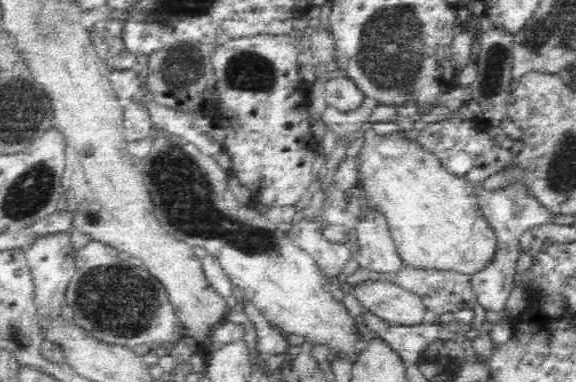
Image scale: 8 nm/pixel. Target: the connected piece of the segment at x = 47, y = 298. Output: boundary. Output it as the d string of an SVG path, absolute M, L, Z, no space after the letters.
M68 231L54 234L54 236L46 236L38 244L34 244L33 248L24 251L25 258L32 268L34 281L36 281L36 297L38 297L38 303L40 303L40 313L52 311L52 314L56 314L65 309L63 290L68 282L69 274L72 273L72 268L74 268L74 265L72 265L74 251L69 242Z

